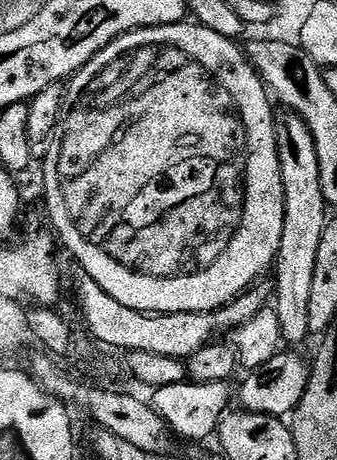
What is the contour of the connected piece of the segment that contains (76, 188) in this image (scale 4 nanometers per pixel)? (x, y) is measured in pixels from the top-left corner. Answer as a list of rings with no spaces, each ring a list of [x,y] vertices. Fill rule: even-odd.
[[[184,21],[165,25],[164,27],[142,27],[140,31],[130,31],[119,35],[112,43],[105,45],[105,49],[98,51],[92,59],[71,76],[65,87],[63,96],[63,108],[59,114],[59,120],[55,126],[55,132],[51,135],[51,143],[47,147],[47,155],[41,161],[43,167],[43,191],[47,194],[47,215],[55,226],[54,234],[58,242],[63,243],[71,250],[71,255],[84,267],[86,278],[97,281],[97,285],[109,297],[121,301],[121,305],[129,305],[129,309],[138,311],[150,311],[157,315],[172,315],[173,313],[197,313],[223,307],[226,303],[232,303],[238,296],[242,295],[252,283],[272,270],[275,254],[281,245],[281,229],[285,221],[285,209],[283,208],[283,186],[281,185],[281,165],[277,157],[277,141],[275,140],[275,116],[276,112],[271,111],[272,100],[269,98],[268,88],[260,78],[251,63],[248,62],[246,54],[238,47],[240,44],[234,39],[221,37],[221,33],[213,33],[213,29],[201,27],[194,21]]]

